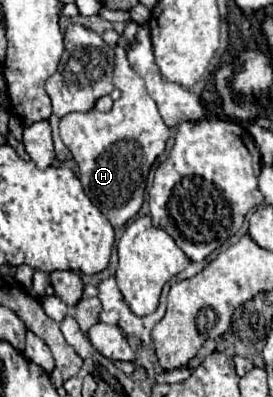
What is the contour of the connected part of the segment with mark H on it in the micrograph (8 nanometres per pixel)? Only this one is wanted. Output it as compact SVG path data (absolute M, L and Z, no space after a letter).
M105 31L103 41L115 47L115 75L113 83L121 89L121 99L113 103L109 113L89 111L89 113L67 113L61 117L59 131L63 143L73 153L79 165L79 179L85 193L95 207L109 219L109 223L119 229L129 219L137 215L145 201L145 179L149 167L165 151L165 141L169 137L169 127L161 121L155 101L145 93L143 79L129 67L123 47L117 45L117 31Z

